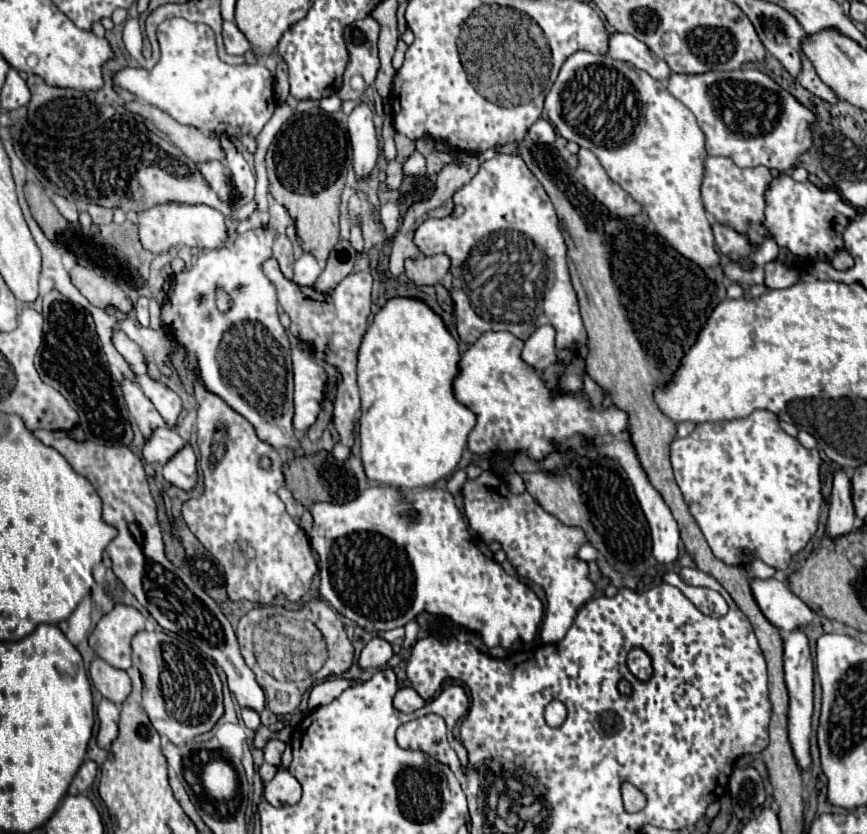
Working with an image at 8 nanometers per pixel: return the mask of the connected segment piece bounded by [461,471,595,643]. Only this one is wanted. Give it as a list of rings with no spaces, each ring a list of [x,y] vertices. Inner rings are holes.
[[[483,471],[479,479],[467,479],[461,487],[461,495],[471,529],[477,531],[485,543],[497,541],[507,553],[507,559],[515,567],[517,575],[529,577],[533,583],[545,589],[547,609],[539,629],[541,641],[561,641],[569,631],[579,607],[585,605],[595,593],[595,583],[589,579],[589,565],[577,557],[577,551],[587,543],[585,531],[577,525],[563,525],[527,491],[513,495],[507,485],[493,475],[493,471]]]

